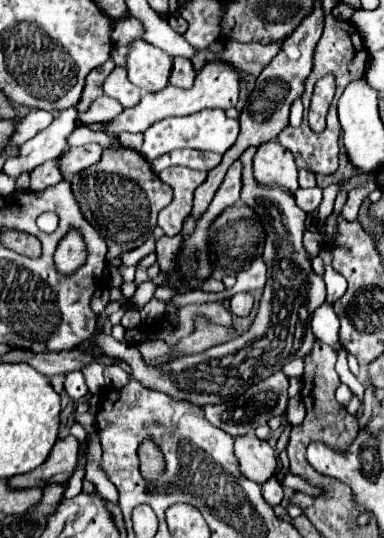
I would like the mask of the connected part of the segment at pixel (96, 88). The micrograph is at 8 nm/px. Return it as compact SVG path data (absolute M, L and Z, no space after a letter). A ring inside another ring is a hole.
M108 59L104 65L100 65L98 69L94 69L88 79L86 79L86 87L84 87L84 93L82 93L82 99L80 103L76 105L76 109L82 113L86 109L90 109L90 105L94 103L94 99L98 99L102 95L102 83L106 79L106 75L110 75L110 71L114 69L114 61Z

